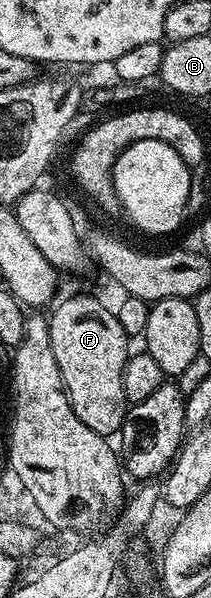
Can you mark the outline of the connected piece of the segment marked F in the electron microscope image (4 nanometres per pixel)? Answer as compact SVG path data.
M71 295L59 301L54 304L55 312L50 312L49 326L53 357L57 357L61 369L63 389L73 405L73 413L77 413L93 433L111 437L122 428L129 410L123 384L129 337L121 329L121 321L117 321L114 310L98 303L93 296Z

